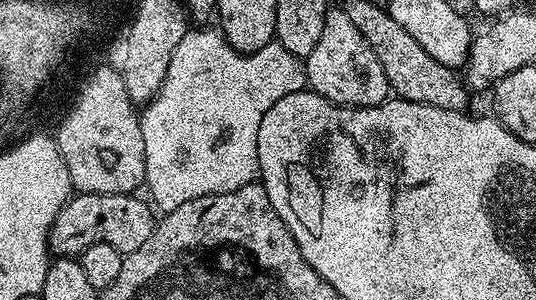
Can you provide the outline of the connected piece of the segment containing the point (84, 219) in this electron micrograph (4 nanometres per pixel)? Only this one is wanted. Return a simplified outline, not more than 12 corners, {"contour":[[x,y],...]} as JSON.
{"contour":[[77,193],[55,215],[54,258],[151,239],[155,209],[133,193]]}

